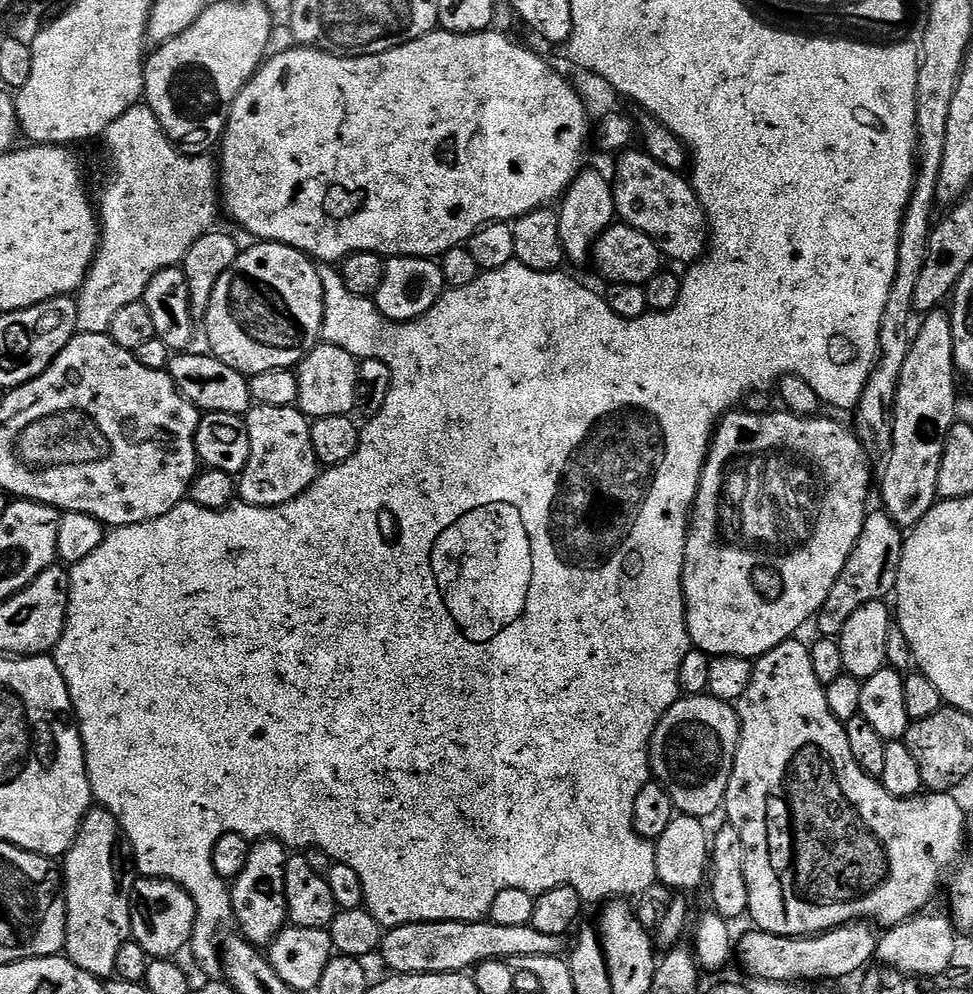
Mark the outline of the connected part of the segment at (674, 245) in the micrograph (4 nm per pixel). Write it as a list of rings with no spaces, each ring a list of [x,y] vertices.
[[[628,150],[619,157],[616,164],[616,180],[614,176],[614,187],[612,193],[616,199],[616,214],[623,223],[637,228],[642,234],[646,234],[656,243],[661,253],[672,260],[677,260],[683,266],[691,266],[707,253],[710,243],[710,229],[708,216],[704,213],[704,207],[691,183],[681,173],[666,170],[654,158],[650,158],[643,150]]]

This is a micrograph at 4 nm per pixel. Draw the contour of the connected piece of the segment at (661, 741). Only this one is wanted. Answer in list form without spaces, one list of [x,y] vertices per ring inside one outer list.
[[[707,694],[684,696],[676,701],[665,714],[652,735],[652,745],[648,747],[648,762],[655,783],[661,784],[670,794],[672,807],[686,816],[707,818],[724,807],[726,786],[734,770],[734,758],[740,741],[740,717],[737,709],[727,700],[719,700]]]

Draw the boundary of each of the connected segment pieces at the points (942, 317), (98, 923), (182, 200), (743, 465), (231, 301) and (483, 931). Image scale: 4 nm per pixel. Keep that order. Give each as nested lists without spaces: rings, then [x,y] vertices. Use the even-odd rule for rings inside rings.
[[[935,310],[923,317],[920,333],[915,333],[896,391],[896,405],[892,411],[894,434],[892,450],[886,457],[888,465],[884,477],[879,477],[878,492],[884,499],[883,511],[892,517],[901,529],[911,530],[929,510],[938,497],[938,470],[942,466],[944,443],[956,419],[956,380],[952,322],[947,311]]]
[[[93,807],[62,860],[64,901],[68,907],[64,952],[86,974],[108,978],[115,973],[118,950],[132,935],[134,868],[120,824],[106,809]]]
[[[147,103],[135,104],[122,118],[118,118],[104,132],[104,148],[108,151],[108,177],[98,196],[98,223],[100,243],[92,268],[78,293],[76,309],[77,333],[105,334],[114,314],[122,306],[143,301],[146,286],[156,272],[183,265],[184,255],[202,238],[202,234],[217,227],[216,219],[222,216],[222,196],[218,191],[218,164],[208,154],[189,154],[176,147],[160,128],[156,115]]]
[[[733,410],[724,417],[723,420],[719,421],[716,425],[716,430],[712,438],[712,446],[708,450],[708,458],[704,462],[704,469],[700,475],[700,485],[696,491],[696,501],[692,503],[692,511],[690,513],[690,523],[688,525],[688,541],[686,542],[686,554],[684,555],[684,617],[688,623],[688,636],[692,640],[692,648],[705,652],[705,654],[711,658],[713,656],[746,656],[749,658],[759,658],[766,655],[770,650],[774,650],[782,642],[793,639],[797,635],[796,632],[799,630],[800,625],[804,624],[813,619],[819,613],[820,607],[826,602],[826,598],[830,594],[830,590],[834,586],[834,582],[838,582],[838,574],[842,574],[842,570],[846,566],[846,562],[850,558],[850,554],[854,550],[854,546],[858,542],[858,538],[862,534],[864,529],[864,520],[868,517],[870,511],[870,505],[868,505],[868,491],[873,491],[874,488],[874,476],[872,480],[872,464],[873,461],[868,455],[868,451],[863,448],[860,444],[860,439],[856,437],[855,431],[851,427],[848,428],[844,424],[839,424],[836,420],[827,420],[827,415],[821,414],[819,416],[798,416],[794,412],[787,410],[773,410],[768,413],[750,413],[745,410]],[[740,456],[740,480],[743,484],[744,490],[744,501],[740,504],[740,512],[736,513],[734,519],[731,520],[730,524],[736,528],[740,524],[740,532],[734,530],[730,531],[728,536],[728,548],[724,545],[724,540],[720,537],[720,495],[724,492],[724,475],[728,472],[728,467],[735,462]]]
[[[271,242],[253,245],[253,248],[245,247],[234,266],[218,278],[206,317],[211,355],[249,378],[266,370],[295,369],[321,343],[320,331],[324,325],[324,291],[319,267],[297,248]]]
[[[440,920],[436,924],[403,924],[401,928],[389,928],[384,933],[383,941],[378,949],[384,955],[386,963],[396,974],[421,976],[424,972],[462,972],[467,973],[477,964],[487,960],[507,960],[515,962],[527,956],[558,956],[565,951],[565,937],[554,934],[542,934],[534,930],[531,924],[526,926],[498,926],[491,920]]]

